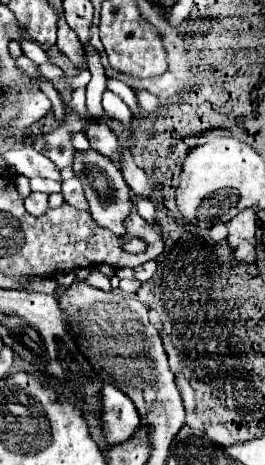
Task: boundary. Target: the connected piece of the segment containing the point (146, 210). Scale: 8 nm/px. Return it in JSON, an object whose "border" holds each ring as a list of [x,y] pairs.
{"border":[[[133,192],[129,194],[131,196],[131,202],[135,204],[135,208],[137,208],[137,212],[149,222],[149,224],[153,224],[155,222],[155,204],[151,202],[151,198],[145,198],[145,196],[135,196]]]}

